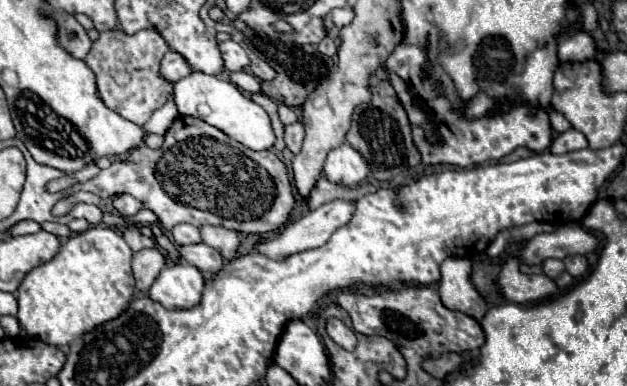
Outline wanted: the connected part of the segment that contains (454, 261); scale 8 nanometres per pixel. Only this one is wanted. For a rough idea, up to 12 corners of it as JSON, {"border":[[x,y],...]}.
{"border":[[469,258],[441,264],[439,296],[445,308],[477,322],[485,298],[471,282]]}

